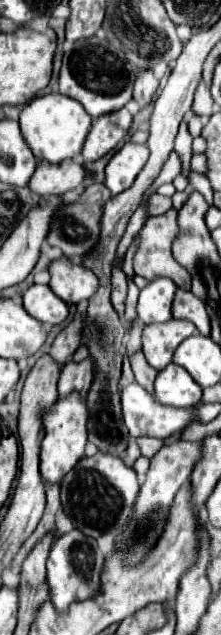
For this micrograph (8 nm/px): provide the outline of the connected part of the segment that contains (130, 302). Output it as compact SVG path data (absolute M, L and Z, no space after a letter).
M128 277L128 299L126 299L126 323L136 317L136 301L138 301L138 287L134 285L132 277Z

